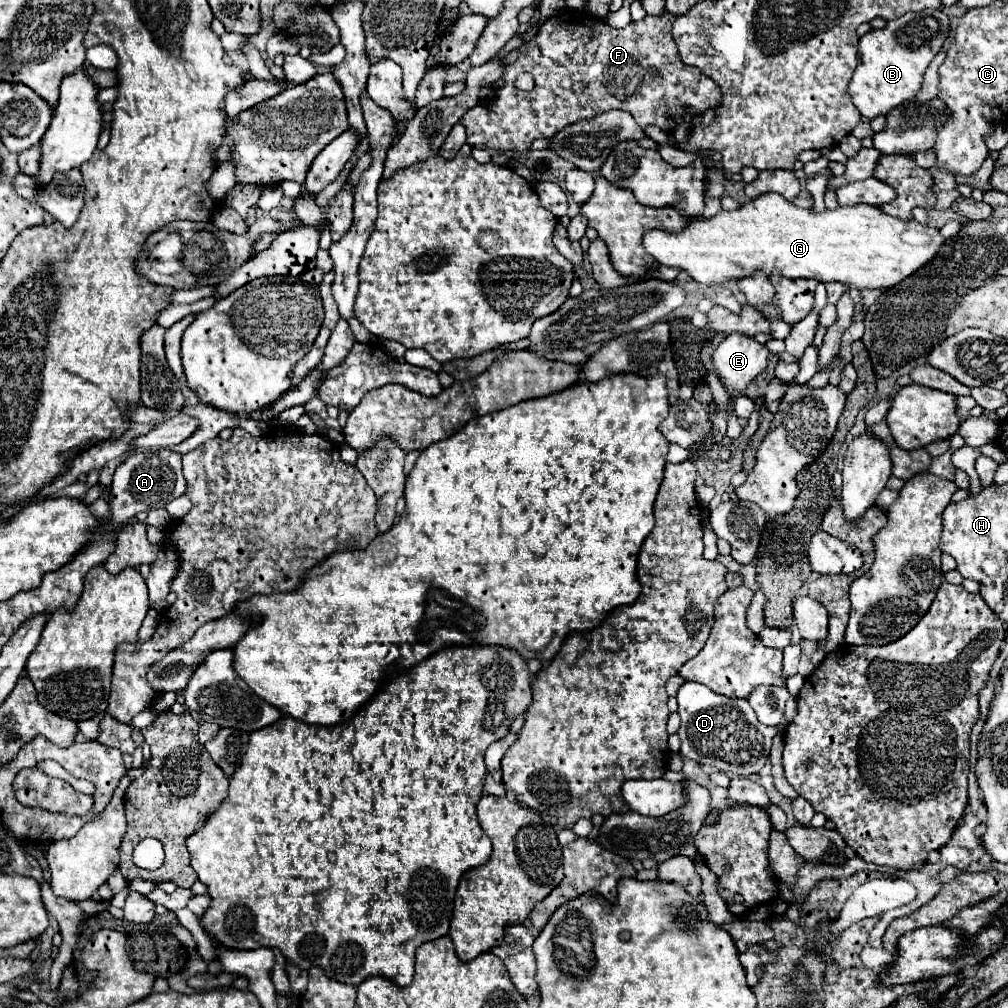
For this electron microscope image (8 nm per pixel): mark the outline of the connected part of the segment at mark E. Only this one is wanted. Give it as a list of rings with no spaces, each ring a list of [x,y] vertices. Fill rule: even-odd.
[[[738,332],[720,342],[712,358],[730,398],[734,398],[734,392],[742,392],[760,372],[766,370],[770,354],[772,352],[766,348],[766,344]]]

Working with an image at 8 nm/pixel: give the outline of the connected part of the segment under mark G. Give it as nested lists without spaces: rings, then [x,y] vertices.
[[[760,194],[758,198],[748,200],[736,210],[722,210],[712,218],[690,220],[688,226],[680,232],[650,230],[642,238],[648,254],[662,266],[672,266],[688,272],[700,284],[726,284],[740,280],[744,276],[764,272],[780,274],[786,278],[814,278],[818,282],[842,282],[852,284],[858,290],[862,288],[892,288],[902,282],[906,276],[922,268],[928,260],[934,258],[938,248],[944,244],[944,238],[936,228],[918,224],[916,220],[900,220],[880,212],[870,204],[858,206],[838,206],[836,210],[814,212],[812,208],[802,208],[792,202],[786,202],[780,194]]]

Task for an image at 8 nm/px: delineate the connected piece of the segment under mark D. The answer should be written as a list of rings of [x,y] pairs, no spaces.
[[[684,682],[676,694],[676,700],[678,700],[678,714],[682,718],[678,728],[680,754],[698,764],[710,764],[716,766],[718,770],[732,772],[738,776],[754,774],[766,764],[772,738],[776,734],[782,734],[796,714],[796,698],[792,696],[786,704],[784,724],[776,728],[764,726],[758,722],[748,700],[720,696],[698,682]]]

